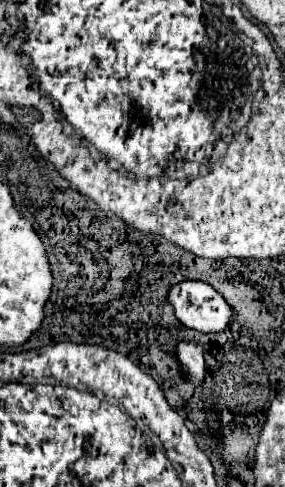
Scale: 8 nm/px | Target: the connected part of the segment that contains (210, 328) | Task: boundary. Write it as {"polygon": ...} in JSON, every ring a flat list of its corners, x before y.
{"polygon":[[184,280,172,286,168,302,184,326,200,332,220,332,232,316,226,300,210,284,200,280]]}

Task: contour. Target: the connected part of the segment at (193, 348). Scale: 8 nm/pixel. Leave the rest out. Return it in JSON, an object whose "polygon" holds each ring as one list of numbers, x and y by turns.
{"polygon":[[180,342,178,344,178,360,188,368,188,374,194,384,202,384,204,380,204,354,202,348,192,342]]}

